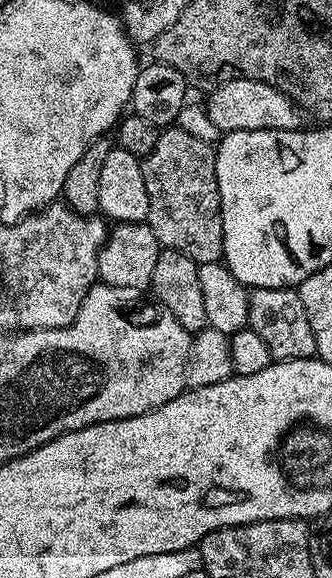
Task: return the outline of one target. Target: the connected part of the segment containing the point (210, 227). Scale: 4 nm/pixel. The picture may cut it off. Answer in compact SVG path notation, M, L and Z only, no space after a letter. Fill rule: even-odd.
M170 125L157 136L155 149L143 160L143 181L147 181L147 201L149 202L149 228L161 242L162 248L170 247L179 253L187 253L191 261L197 264L220 263L223 259L223 217L221 216L221 198L219 185L215 177L214 144L207 139L195 137L192 133L183 133L183 129Z

